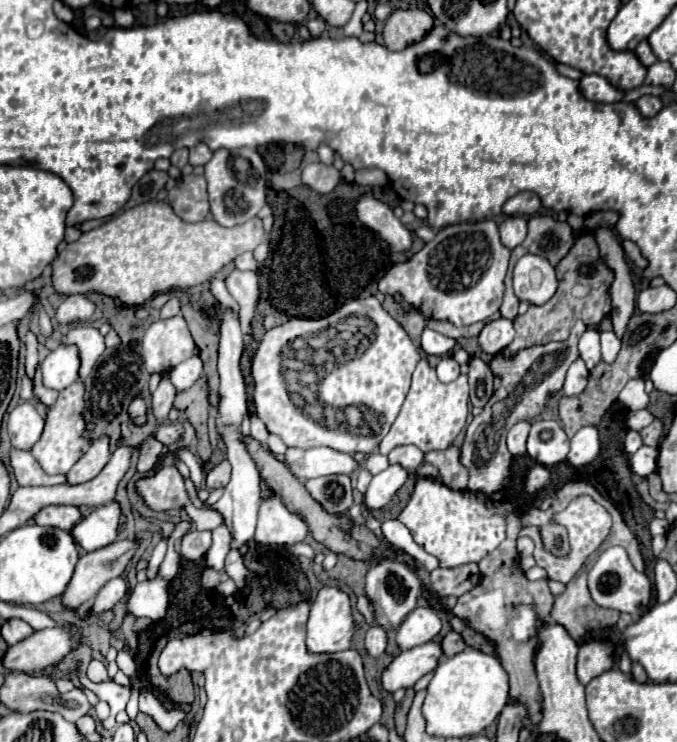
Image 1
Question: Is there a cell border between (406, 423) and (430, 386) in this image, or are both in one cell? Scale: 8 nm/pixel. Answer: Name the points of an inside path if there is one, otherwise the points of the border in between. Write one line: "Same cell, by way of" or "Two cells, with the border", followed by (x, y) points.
Same cell, by way of (416, 407)

